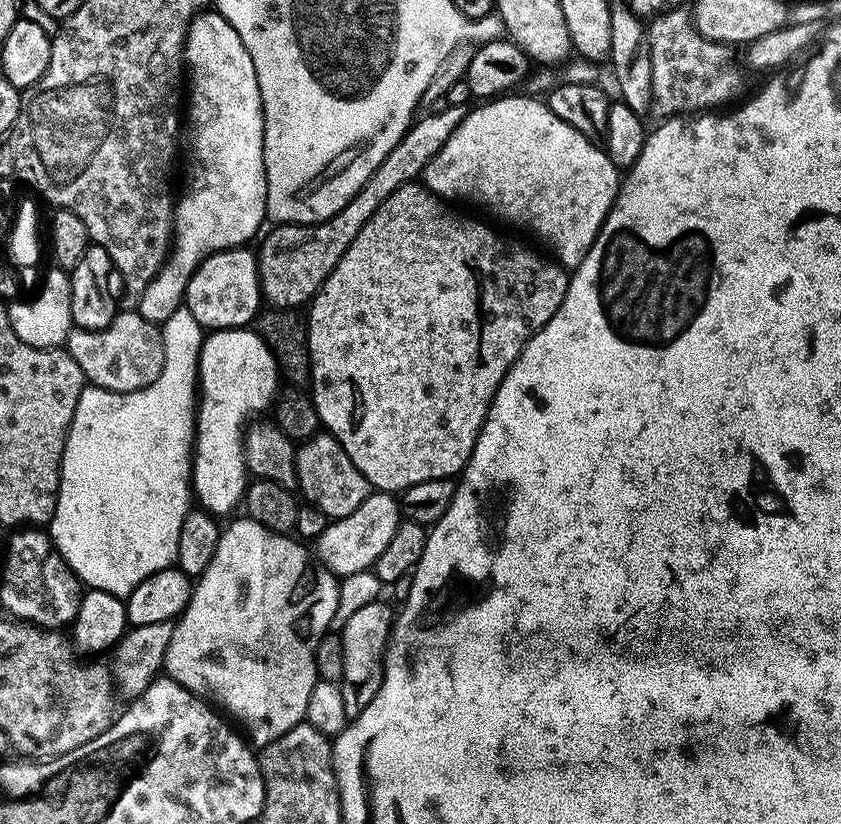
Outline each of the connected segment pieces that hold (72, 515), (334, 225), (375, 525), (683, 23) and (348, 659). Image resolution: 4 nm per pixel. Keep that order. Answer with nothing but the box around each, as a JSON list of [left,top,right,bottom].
[[46,306,206,598],[258,105,469,310],[314,491,402,578],[646,6,704,118],[338,602,394,718]]

